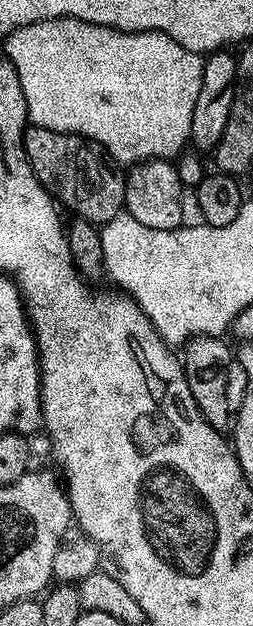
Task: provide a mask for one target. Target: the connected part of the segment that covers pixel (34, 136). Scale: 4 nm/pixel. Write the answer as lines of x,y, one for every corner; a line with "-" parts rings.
30,127
22,134
22,147
36,179
59,206
67,205
71,214
101,227
123,212
126,204
123,174
118,174
119,170
86,138

